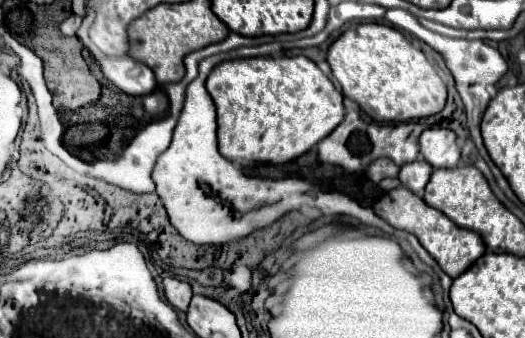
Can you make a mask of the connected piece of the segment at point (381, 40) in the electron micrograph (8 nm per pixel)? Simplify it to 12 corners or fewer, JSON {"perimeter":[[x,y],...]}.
{"perimeter":[[359,23],[327,51],[375,121],[445,107],[447,89],[397,29]]}

